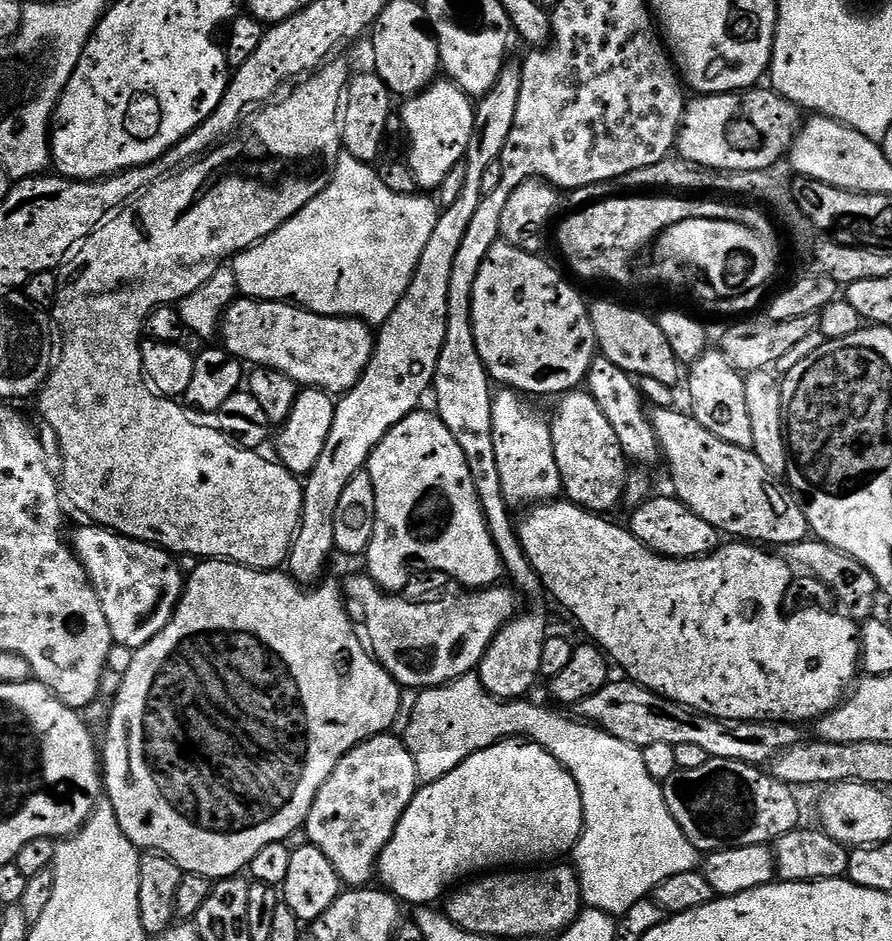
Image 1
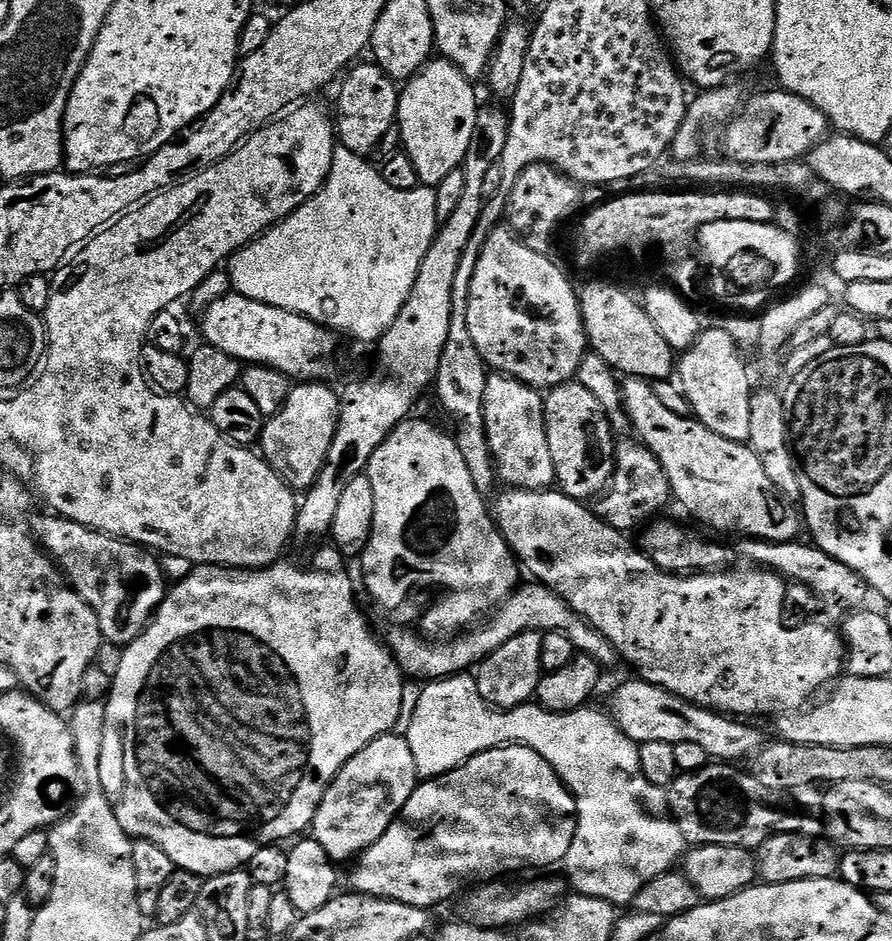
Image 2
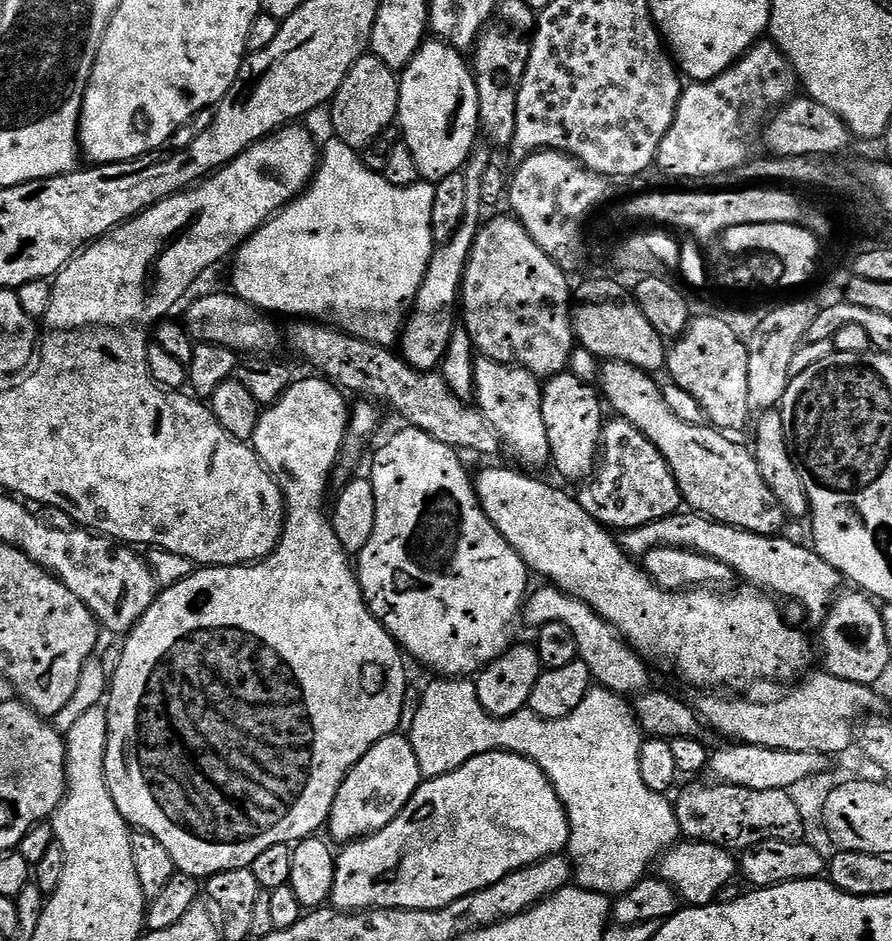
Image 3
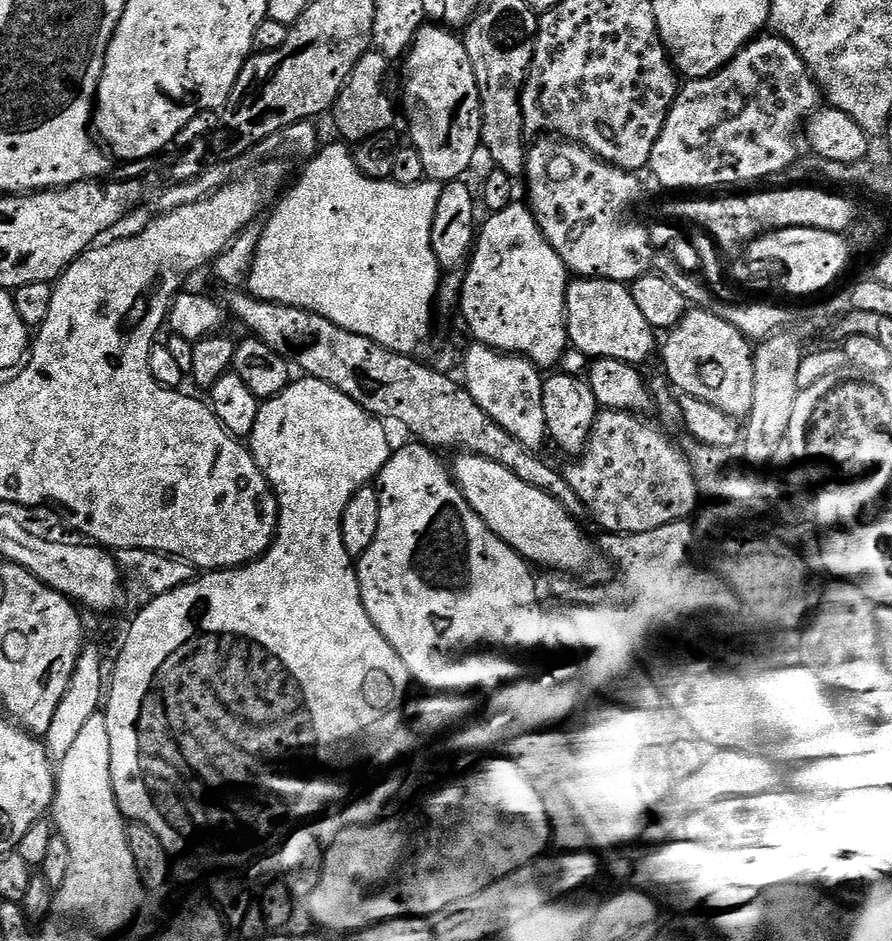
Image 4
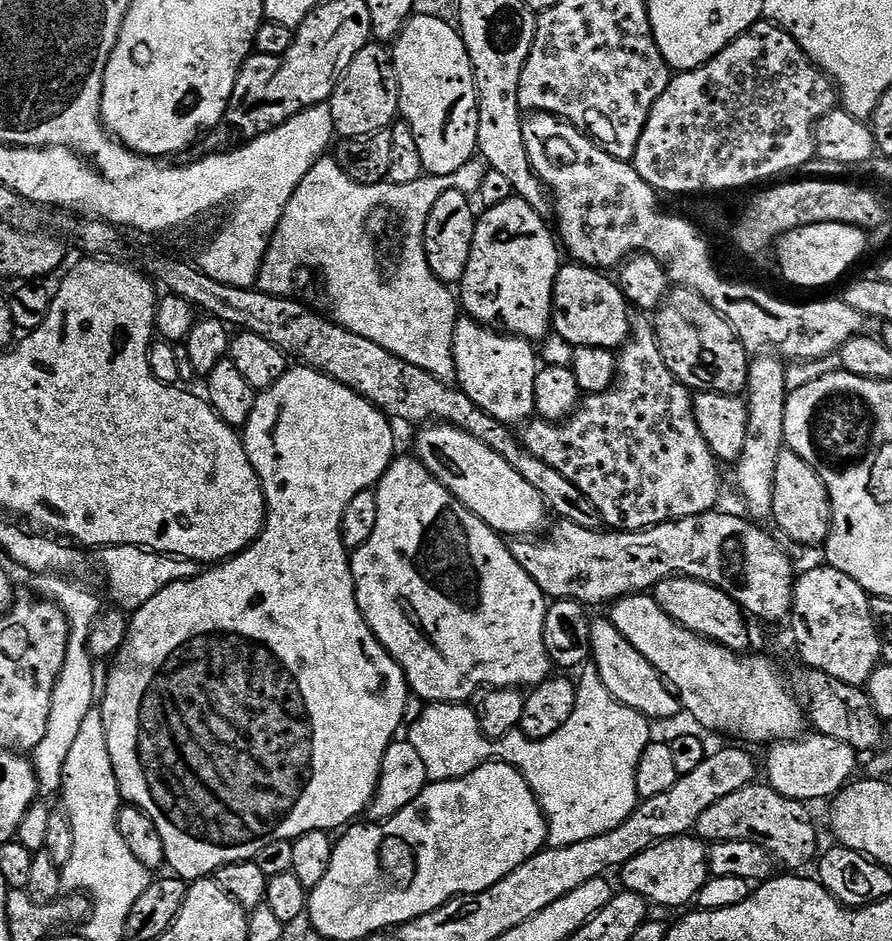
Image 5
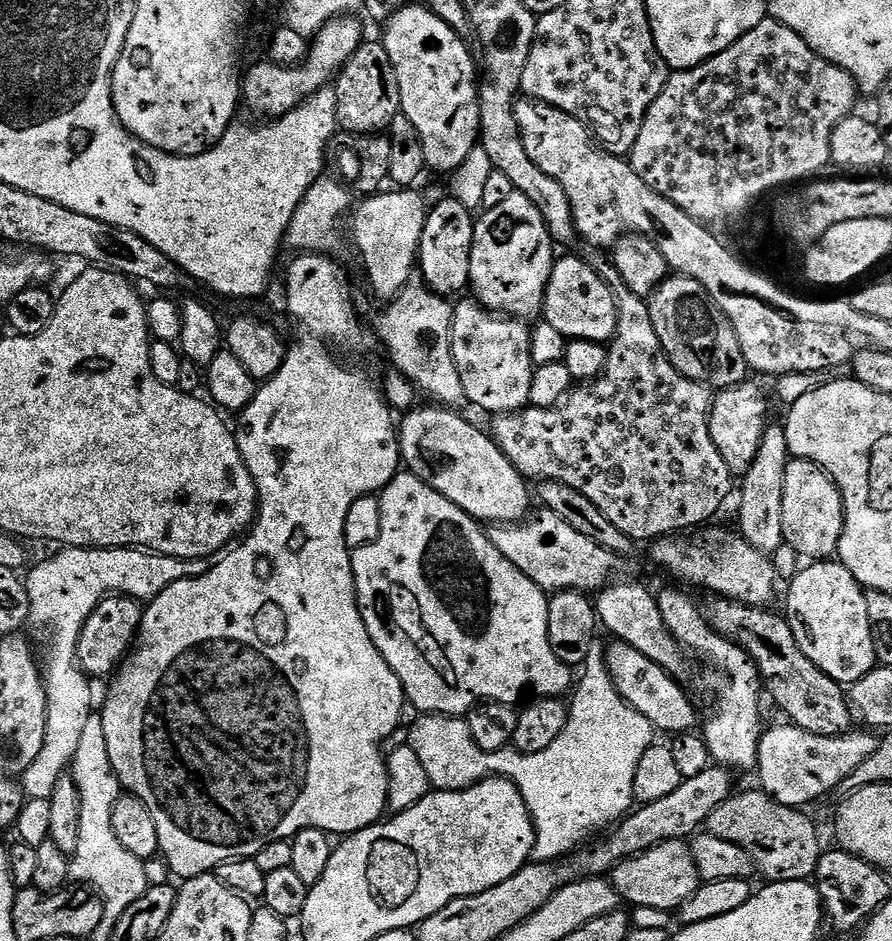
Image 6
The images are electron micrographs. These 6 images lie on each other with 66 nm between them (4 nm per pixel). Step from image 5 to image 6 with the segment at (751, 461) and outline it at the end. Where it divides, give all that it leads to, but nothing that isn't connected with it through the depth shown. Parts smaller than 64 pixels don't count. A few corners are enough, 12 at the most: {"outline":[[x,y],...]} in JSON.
{"outline":[[783,427],[764,432],[743,473],[739,535],[769,554],[785,547]]}

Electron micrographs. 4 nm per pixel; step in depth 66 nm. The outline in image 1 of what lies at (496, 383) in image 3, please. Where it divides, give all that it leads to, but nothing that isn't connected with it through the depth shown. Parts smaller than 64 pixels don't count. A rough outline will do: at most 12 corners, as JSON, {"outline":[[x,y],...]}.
{"outline":[[516,389],[492,397],[502,494],[516,510],[555,501],[551,423]]}

